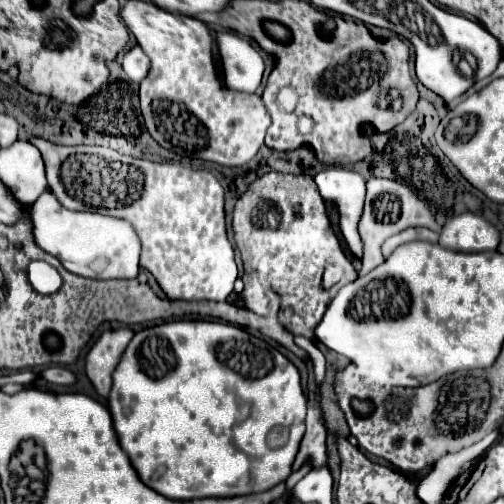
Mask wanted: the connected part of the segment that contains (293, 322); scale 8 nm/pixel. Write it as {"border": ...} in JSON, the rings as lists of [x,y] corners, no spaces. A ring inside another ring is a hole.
{"border":[[[276,171],[258,177],[236,201],[232,231],[244,263],[242,297],[246,308],[266,317],[269,305],[274,305],[274,321],[292,335],[304,335],[314,341],[314,325],[322,321],[338,289],[356,279],[356,271],[340,247],[314,179]],[[328,263],[340,263],[344,277],[336,287],[324,291],[322,273]]]}

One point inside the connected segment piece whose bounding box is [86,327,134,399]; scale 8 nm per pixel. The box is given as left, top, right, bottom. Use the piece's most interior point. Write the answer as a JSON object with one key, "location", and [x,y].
{"location":[101,361]}

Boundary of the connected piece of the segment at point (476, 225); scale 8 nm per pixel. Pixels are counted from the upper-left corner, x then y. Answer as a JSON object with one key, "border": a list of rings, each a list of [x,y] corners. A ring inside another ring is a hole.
{"border":[[[462,213],[452,217],[440,233],[440,245],[452,251],[492,251],[500,243],[498,229],[484,217],[474,213]]]}

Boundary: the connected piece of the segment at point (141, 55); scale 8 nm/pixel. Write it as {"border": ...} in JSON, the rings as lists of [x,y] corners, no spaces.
{"border":[[[136,45],[136,47],[132,47],[130,51],[126,51],[124,61],[122,61],[122,67],[124,67],[126,75],[128,75],[134,83],[140,83],[140,81],[148,75],[148,71],[150,71],[150,59],[148,59],[148,55]]]}

